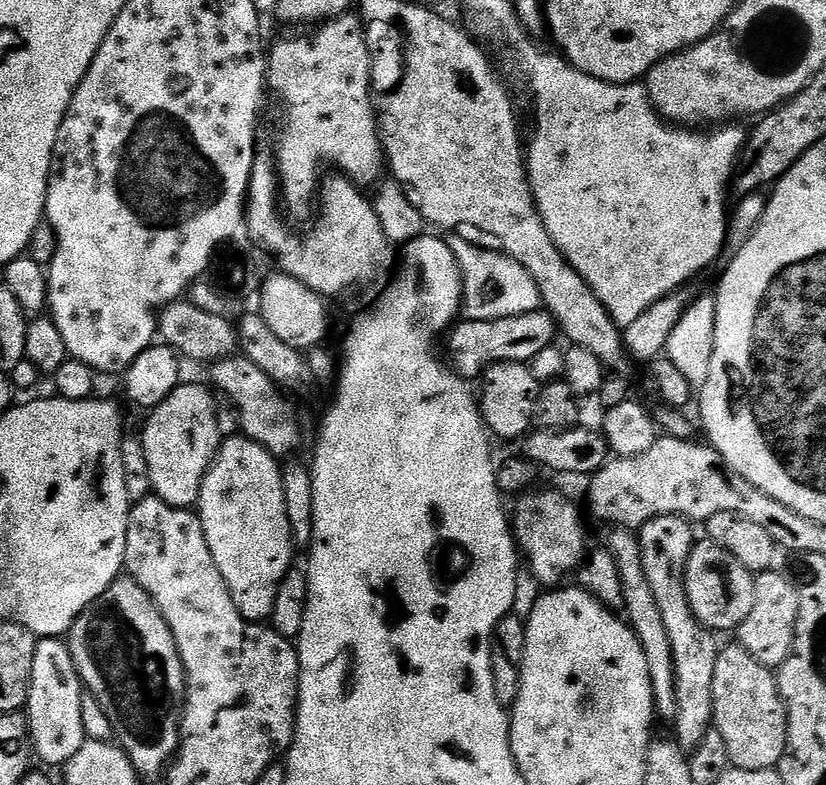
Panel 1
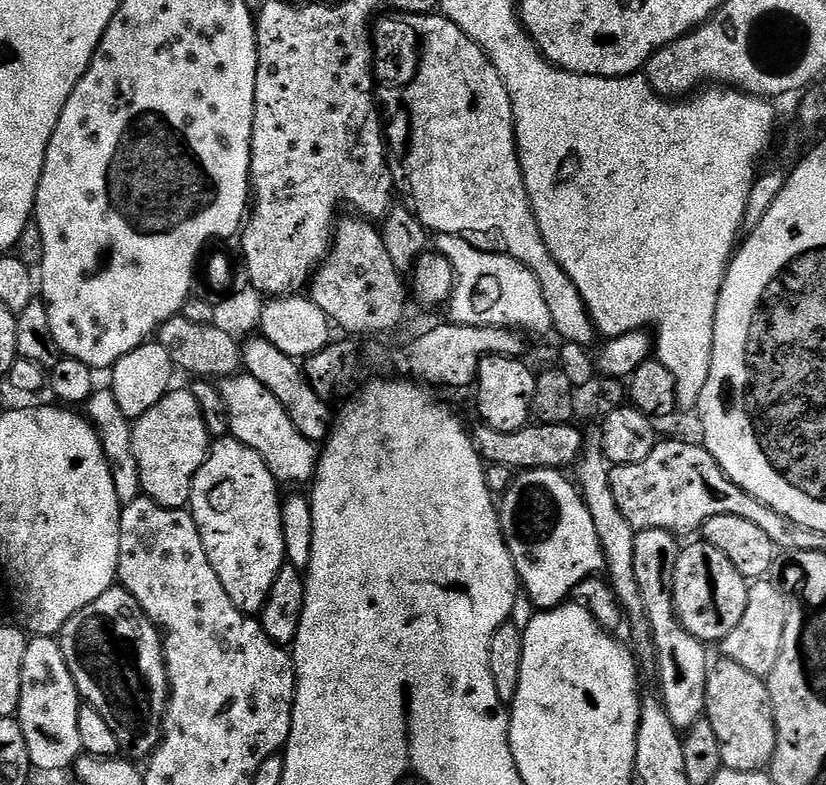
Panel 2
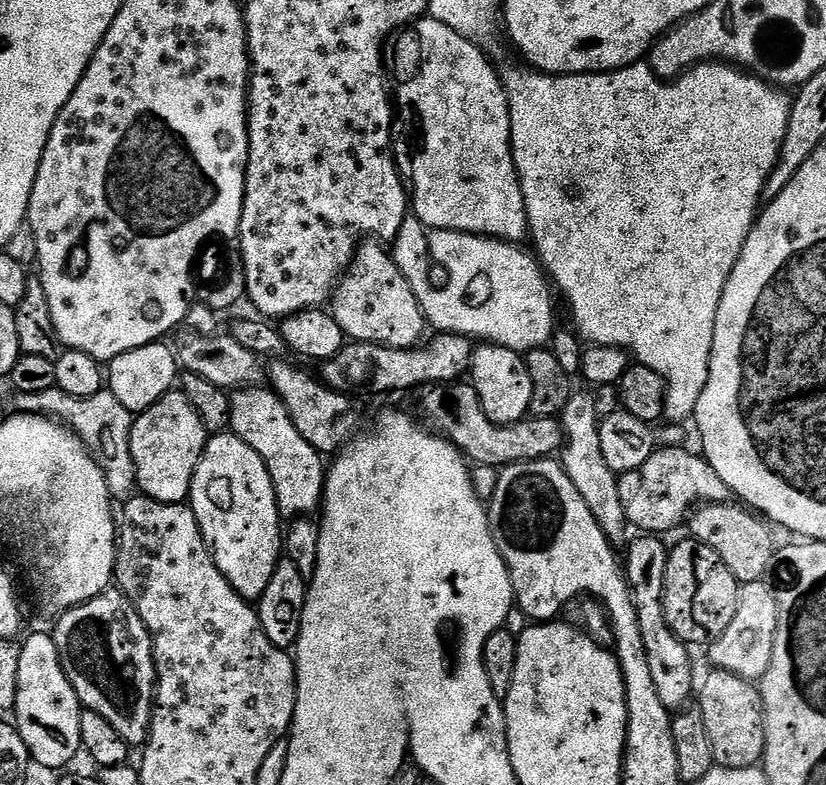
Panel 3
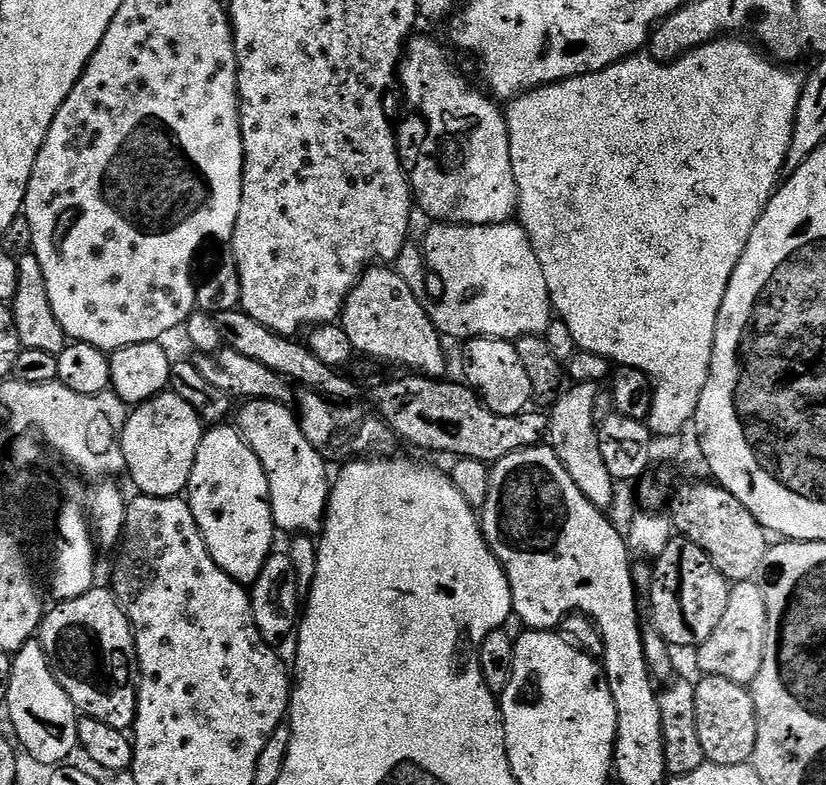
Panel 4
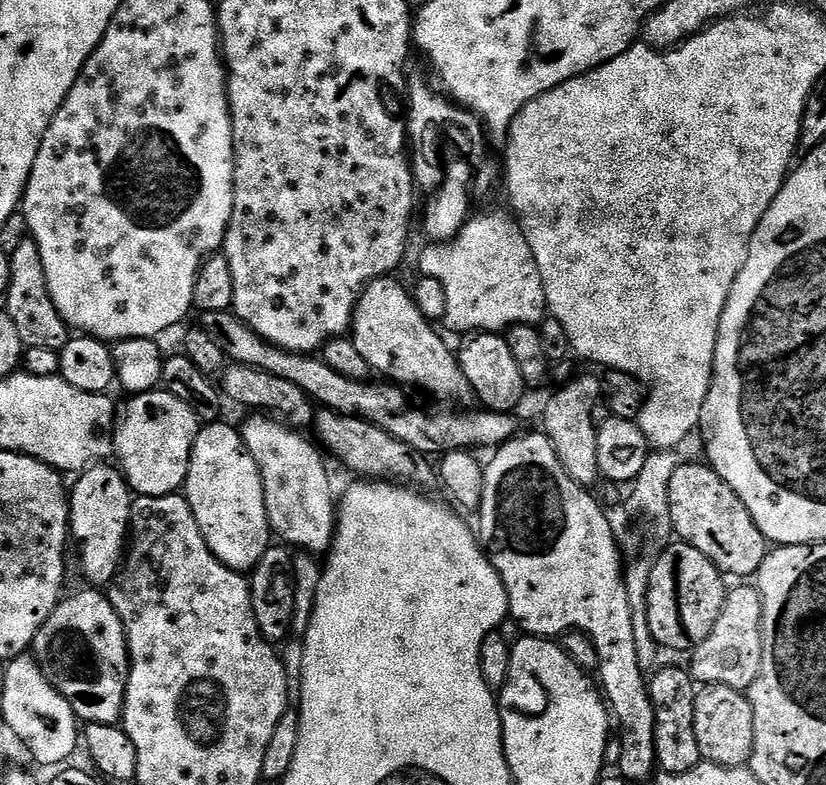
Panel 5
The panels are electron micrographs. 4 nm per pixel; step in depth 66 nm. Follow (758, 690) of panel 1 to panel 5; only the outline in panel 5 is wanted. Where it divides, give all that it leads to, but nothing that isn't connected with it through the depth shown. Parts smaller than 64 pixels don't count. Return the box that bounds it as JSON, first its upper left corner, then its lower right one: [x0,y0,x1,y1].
[694,685,754,768]

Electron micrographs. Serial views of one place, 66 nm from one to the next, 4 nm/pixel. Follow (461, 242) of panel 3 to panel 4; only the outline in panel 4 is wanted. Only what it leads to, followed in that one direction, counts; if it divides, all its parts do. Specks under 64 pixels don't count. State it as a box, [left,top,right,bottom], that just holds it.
[422,222,554,342]

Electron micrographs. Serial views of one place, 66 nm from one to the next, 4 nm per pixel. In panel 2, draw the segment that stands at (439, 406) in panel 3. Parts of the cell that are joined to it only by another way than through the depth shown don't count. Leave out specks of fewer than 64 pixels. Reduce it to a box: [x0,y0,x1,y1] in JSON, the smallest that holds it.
[474,422,585,472]

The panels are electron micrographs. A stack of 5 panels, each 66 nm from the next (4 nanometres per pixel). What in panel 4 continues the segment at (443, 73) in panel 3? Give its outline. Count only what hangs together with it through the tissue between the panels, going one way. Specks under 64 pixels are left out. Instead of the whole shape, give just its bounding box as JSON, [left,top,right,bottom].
[398,34,518,224]

